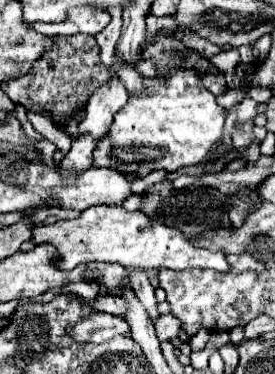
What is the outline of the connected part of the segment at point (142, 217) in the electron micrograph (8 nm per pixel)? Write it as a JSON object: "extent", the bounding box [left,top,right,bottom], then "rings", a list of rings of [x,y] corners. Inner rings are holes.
{"extent":[31,205,229,271],"rings":[[[97,205],[85,209],[77,219],[57,221],[53,225],[37,225],[31,231],[31,241],[35,245],[49,243],[57,249],[59,257],[55,259],[57,269],[71,271],[81,263],[91,261],[105,261],[105,263],[119,263],[127,269],[217,269],[227,271],[229,263],[221,251],[197,249],[189,243],[181,231],[165,227],[163,223],[155,223],[141,211],[125,211],[119,205]]]}

